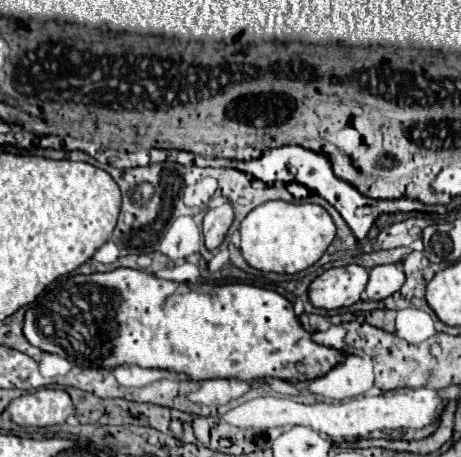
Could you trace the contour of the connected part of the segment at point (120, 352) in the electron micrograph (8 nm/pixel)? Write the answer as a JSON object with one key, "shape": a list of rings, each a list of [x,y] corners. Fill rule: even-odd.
{"shape":[[[114,269],[108,273],[90,273],[90,275],[74,275],[74,277],[62,277],[58,281],[54,281],[44,295],[40,295],[40,299],[36,299],[36,303],[32,307],[26,309],[26,317],[24,317],[24,335],[26,339],[34,345],[40,347],[46,353],[56,353],[64,359],[68,359],[74,365],[88,365],[88,367],[98,367],[98,369],[116,369],[122,365],[138,365],[142,369],[162,369],[162,371],[172,371],[172,373],[186,373],[192,381],[202,381],[202,379],[238,379],[238,381],[246,381],[246,383],[256,383],[260,379],[272,377],[272,379],[284,379],[284,381],[312,381],[318,379],[322,375],[326,375],[332,367],[336,367],[338,363],[342,363],[346,359],[346,353],[334,349],[334,347],[326,347],[326,345],[318,345],[312,339],[312,333],[306,331],[300,323],[300,319],[294,315],[292,303],[278,295],[276,291],[268,291],[268,289],[260,289],[254,285],[244,285],[244,283],[228,283],[228,285],[210,285],[210,283],[174,283],[174,281],[166,281],[166,279],[158,279],[156,275],[148,275],[146,271],[140,269]]]}

